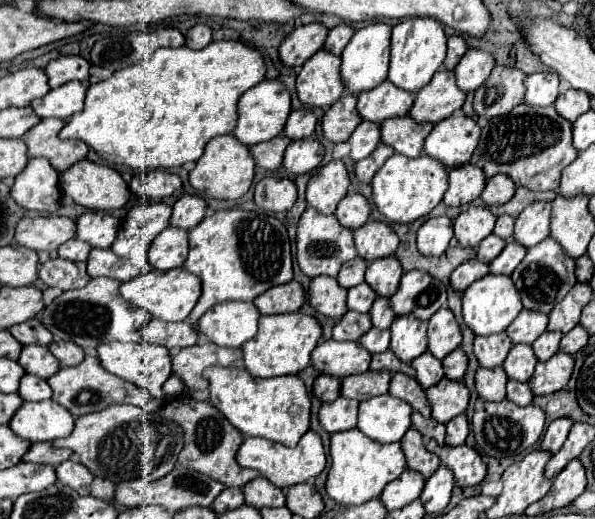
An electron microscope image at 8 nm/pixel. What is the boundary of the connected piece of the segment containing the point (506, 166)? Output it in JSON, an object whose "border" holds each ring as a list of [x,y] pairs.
{"border":[[[518,104],[512,112],[492,118],[482,128],[478,150],[484,160],[486,178],[506,174],[516,186],[540,192],[558,190],[562,170],[578,156],[572,144],[572,122],[562,118],[554,106],[538,108],[528,104]]]}

